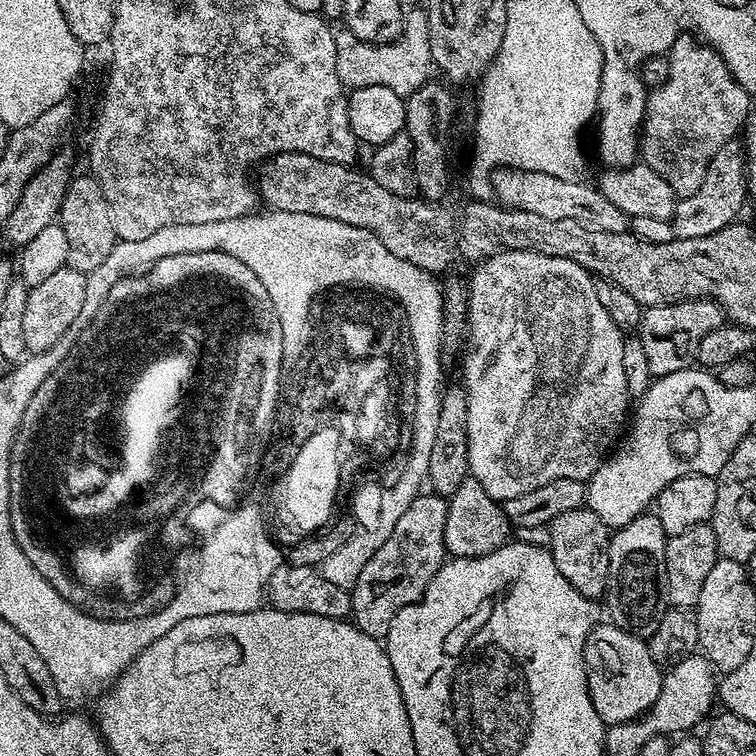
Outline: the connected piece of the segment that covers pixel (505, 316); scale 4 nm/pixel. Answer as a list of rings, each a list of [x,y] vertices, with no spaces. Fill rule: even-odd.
[[[510,248],[501,250],[488,257],[486,260],[479,261],[475,265],[476,268],[470,275],[470,283],[468,285],[468,318],[466,323],[467,335],[472,335],[472,349],[468,352],[468,357],[464,360],[464,377],[462,383],[466,390],[466,398],[468,405],[466,406],[466,422],[468,423],[468,471],[478,482],[482,482],[486,494],[490,494],[490,498],[498,501],[509,500],[510,498],[518,498],[518,494],[527,494],[530,490],[538,490],[538,486],[546,486],[550,482],[554,482],[554,478],[574,478],[575,480],[587,481],[588,477],[594,475],[598,470],[598,466],[613,451],[614,445],[617,443],[618,437],[625,431],[626,421],[630,416],[630,397],[628,387],[626,386],[626,373],[622,367],[622,346],[624,345],[625,333],[610,318],[610,314],[606,314],[602,302],[598,302],[598,294],[596,293],[596,280],[583,268],[574,262],[570,262],[566,258],[554,258],[550,254],[538,254],[530,250],[518,250]]]

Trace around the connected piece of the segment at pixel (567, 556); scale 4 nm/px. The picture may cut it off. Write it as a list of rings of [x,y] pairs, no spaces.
[[[586,506],[578,510],[570,510],[566,514],[558,514],[552,523],[547,525],[547,549],[552,553],[554,566],[558,566],[558,574],[578,590],[587,600],[599,601],[603,597],[608,585],[608,571],[610,570],[610,542],[612,532]]]

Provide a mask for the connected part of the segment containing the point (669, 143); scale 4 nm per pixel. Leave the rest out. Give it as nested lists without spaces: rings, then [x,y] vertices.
[[[695,35],[679,36],[666,55],[670,74],[662,86],[647,93],[644,129],[638,132],[638,156],[654,174],[662,174],[670,182],[677,198],[683,198],[702,186],[710,158],[726,142],[737,139],[753,107],[753,97],[730,74],[719,54]]]

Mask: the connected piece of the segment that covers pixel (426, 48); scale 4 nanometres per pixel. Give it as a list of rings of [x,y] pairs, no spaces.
[[[423,7],[407,13],[404,20],[404,31],[399,38],[388,44],[371,44],[362,42],[354,33],[340,30],[335,33],[336,73],[345,89],[362,86],[386,86],[394,94],[408,97],[422,85],[429,83],[431,72],[434,72],[430,54],[430,34],[428,33],[428,13]]]

